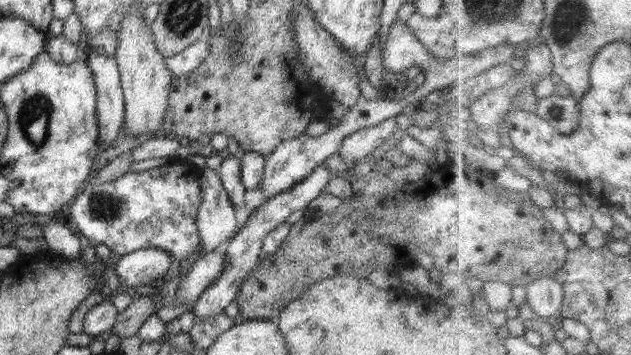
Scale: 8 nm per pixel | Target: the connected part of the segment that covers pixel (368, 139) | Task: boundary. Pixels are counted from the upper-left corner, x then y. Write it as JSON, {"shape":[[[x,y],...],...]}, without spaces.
{"shape":[[[395,118],[386,119],[385,122],[382,124],[377,125],[370,125],[369,127],[363,128],[359,131],[355,131],[355,133],[351,133],[351,135],[348,135],[343,139],[340,147],[339,147],[339,155],[341,158],[350,165],[355,166],[356,163],[359,163],[360,161],[363,161],[367,155],[370,155],[379,147],[380,145],[383,145],[383,141],[389,141],[391,137],[387,139],[387,122],[396,122]]]}

